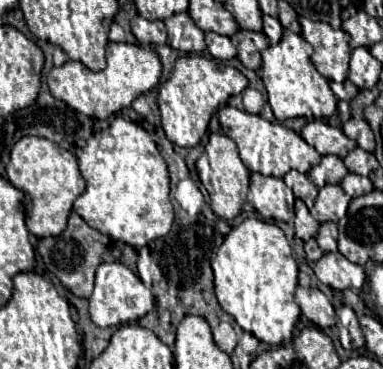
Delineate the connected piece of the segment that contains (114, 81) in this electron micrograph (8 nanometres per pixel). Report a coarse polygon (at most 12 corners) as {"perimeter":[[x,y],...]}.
{"perimeter":[[107,45],[107,67],[53,67],[53,97],[91,117],[131,107],[161,77],[153,51]]}

